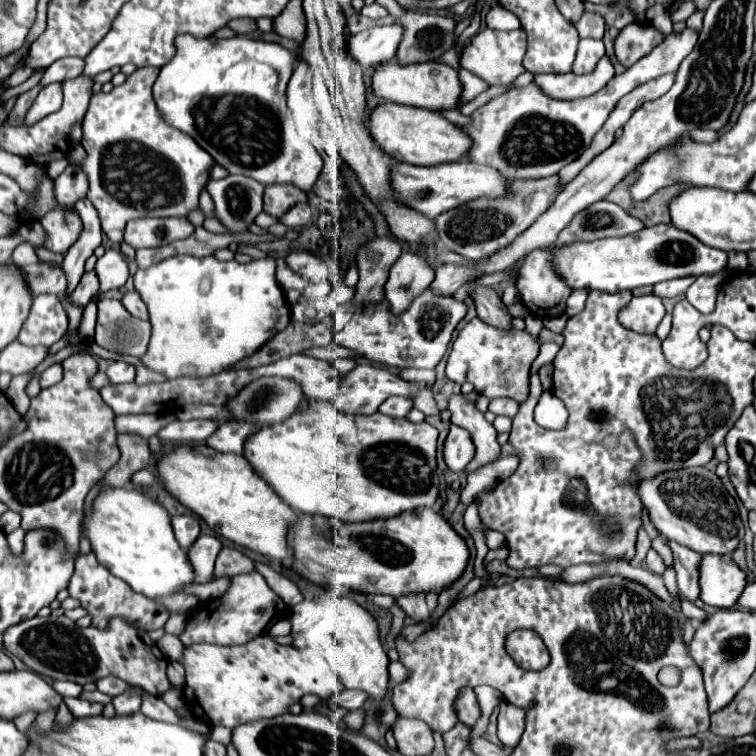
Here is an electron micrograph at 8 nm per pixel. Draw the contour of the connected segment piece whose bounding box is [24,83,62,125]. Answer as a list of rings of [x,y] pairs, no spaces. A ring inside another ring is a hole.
[[[52,83],[46,85],[36,101],[32,103],[30,111],[28,111],[28,119],[24,119],[24,125],[28,123],[36,123],[36,119],[42,119],[44,115],[50,115],[54,111],[58,111],[62,107],[62,83]]]

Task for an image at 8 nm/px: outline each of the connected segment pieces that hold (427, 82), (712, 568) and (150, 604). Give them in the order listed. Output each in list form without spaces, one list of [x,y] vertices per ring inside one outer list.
[[[384,63],[374,69],[372,77],[372,89],[376,95],[402,105],[412,107],[424,107],[432,111],[444,111],[444,109],[456,109],[462,105],[462,81],[458,77],[458,71],[446,63],[414,63],[412,67],[400,67],[398,63]]]
[[[704,555],[700,563],[700,599],[718,609],[732,609],[746,589],[746,573],[728,555]]]
[[[90,551],[88,555],[80,555],[76,559],[76,571],[74,571],[72,579],[70,579],[68,593],[70,593],[70,597],[78,599],[82,603],[82,607],[92,615],[92,625],[98,627],[98,629],[104,629],[112,615],[120,615],[124,619],[130,619],[130,623],[136,629],[142,629],[142,631],[162,629],[166,625],[168,617],[170,617],[162,603],[156,603],[152,599],[146,599],[144,595],[134,593],[128,587],[128,583],[124,583],[122,579],[114,577],[108,569],[104,569],[102,563],[98,563],[94,551]]]

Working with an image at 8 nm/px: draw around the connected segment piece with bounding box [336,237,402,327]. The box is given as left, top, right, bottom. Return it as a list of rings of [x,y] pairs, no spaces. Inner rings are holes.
[[[376,237],[374,241],[358,249],[360,281],[356,285],[354,299],[336,311],[336,323],[340,323],[340,327],[346,325],[356,311],[364,309],[366,305],[378,305],[386,299],[384,285],[400,253],[402,253],[400,243],[388,237]]]

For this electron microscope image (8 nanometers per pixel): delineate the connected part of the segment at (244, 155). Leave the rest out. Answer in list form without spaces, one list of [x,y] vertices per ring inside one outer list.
[[[239,34],[230,39],[192,39],[190,35],[182,35],[176,39],[176,49],[174,59],[160,69],[154,83],[154,101],[162,119],[196,139],[212,155],[216,165],[232,175],[246,175],[262,185],[292,183],[302,191],[310,191],[322,171],[322,157],[292,129],[292,113],[286,105],[284,87],[284,77],[294,73],[296,53],[280,43],[256,41]]]

